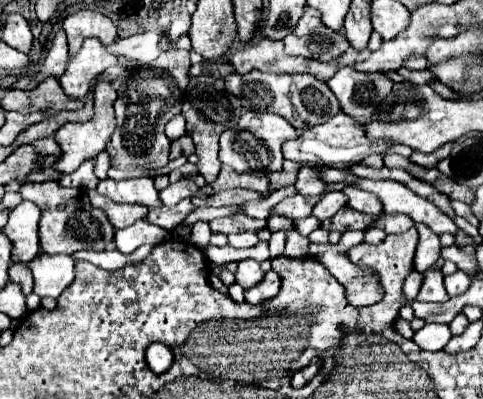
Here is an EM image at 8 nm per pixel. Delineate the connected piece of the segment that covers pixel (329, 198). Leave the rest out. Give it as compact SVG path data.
M327 192L315 206L313 206L313 216L323 222L325 218L331 218L337 214L339 208L345 206L345 196L341 192Z

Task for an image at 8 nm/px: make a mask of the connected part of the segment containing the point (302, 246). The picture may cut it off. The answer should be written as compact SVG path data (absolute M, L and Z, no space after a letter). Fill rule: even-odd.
M287 230L285 236L287 239L284 255L289 255L290 258L296 259L304 258L307 254L307 248L309 248L309 238L301 236L295 230Z

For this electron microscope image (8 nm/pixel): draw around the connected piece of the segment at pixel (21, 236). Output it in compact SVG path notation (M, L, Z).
M23 200L11 210L3 232L13 242L13 262L31 262L39 254L39 220L41 208L29 200Z

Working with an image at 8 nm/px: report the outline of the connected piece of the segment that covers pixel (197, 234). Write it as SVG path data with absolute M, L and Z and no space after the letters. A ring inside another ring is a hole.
M199 221L192 226L189 241L195 246L205 249L210 245L212 232L208 222Z

